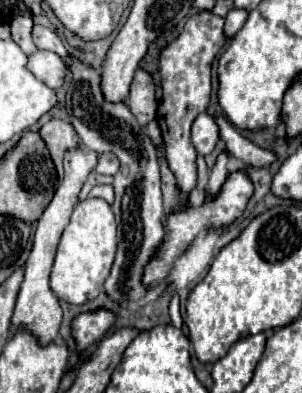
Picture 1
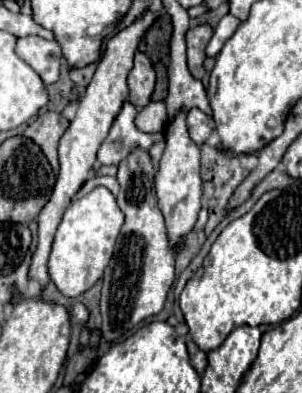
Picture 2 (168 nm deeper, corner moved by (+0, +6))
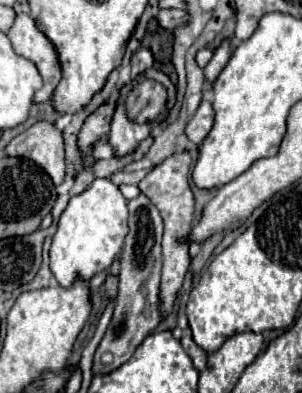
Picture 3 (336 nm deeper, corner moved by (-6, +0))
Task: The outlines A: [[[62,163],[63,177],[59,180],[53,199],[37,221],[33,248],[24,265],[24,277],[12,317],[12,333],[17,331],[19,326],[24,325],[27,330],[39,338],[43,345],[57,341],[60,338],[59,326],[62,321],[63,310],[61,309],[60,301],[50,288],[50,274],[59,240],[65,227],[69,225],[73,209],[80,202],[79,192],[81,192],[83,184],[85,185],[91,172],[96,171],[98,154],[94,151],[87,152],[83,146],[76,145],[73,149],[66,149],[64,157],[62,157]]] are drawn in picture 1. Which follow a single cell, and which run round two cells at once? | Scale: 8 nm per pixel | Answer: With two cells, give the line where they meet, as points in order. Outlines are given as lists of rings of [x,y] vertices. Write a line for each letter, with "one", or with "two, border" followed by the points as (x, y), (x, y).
A: one

